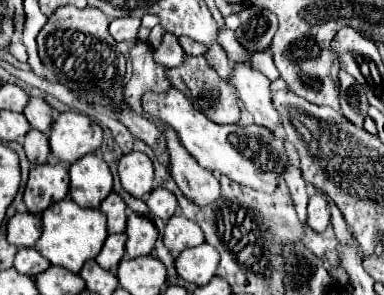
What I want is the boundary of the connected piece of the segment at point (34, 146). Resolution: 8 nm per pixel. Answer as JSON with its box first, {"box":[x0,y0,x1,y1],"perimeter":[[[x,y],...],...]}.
{"box":[22,130,50,164],"perimeter":[[[30,130],[26,134],[22,146],[24,146],[24,152],[32,164],[44,164],[48,160],[50,146],[48,146],[48,136],[44,132]]]}

